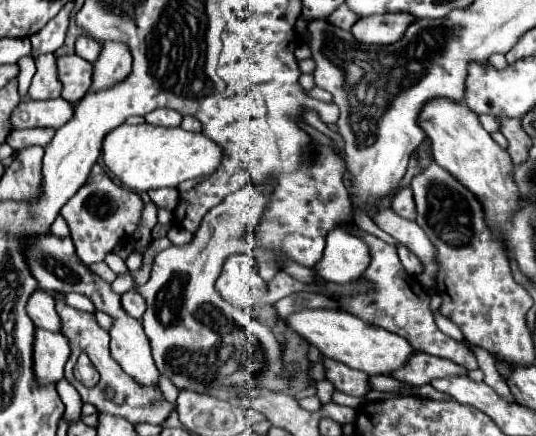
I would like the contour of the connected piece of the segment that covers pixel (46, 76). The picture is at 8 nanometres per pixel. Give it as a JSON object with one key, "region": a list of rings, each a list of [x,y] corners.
{"region":[[[44,54],[36,60],[36,74],[28,96],[32,100],[52,100],[60,96],[60,80],[56,76],[56,56]]]}

